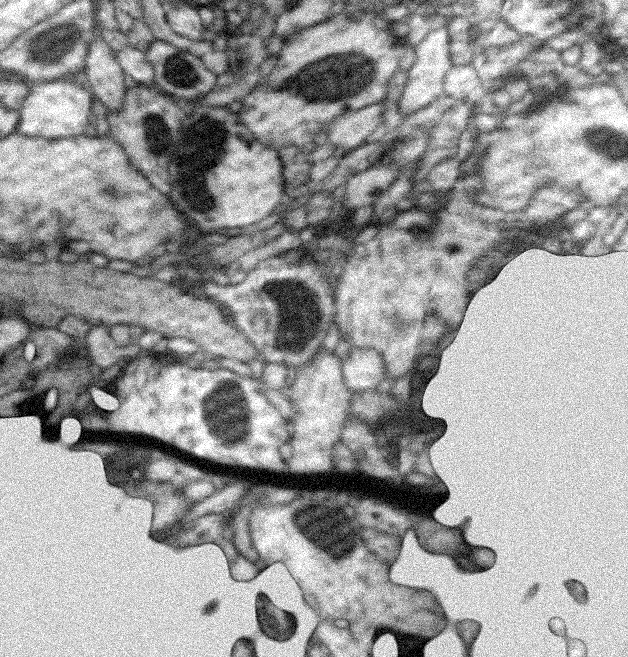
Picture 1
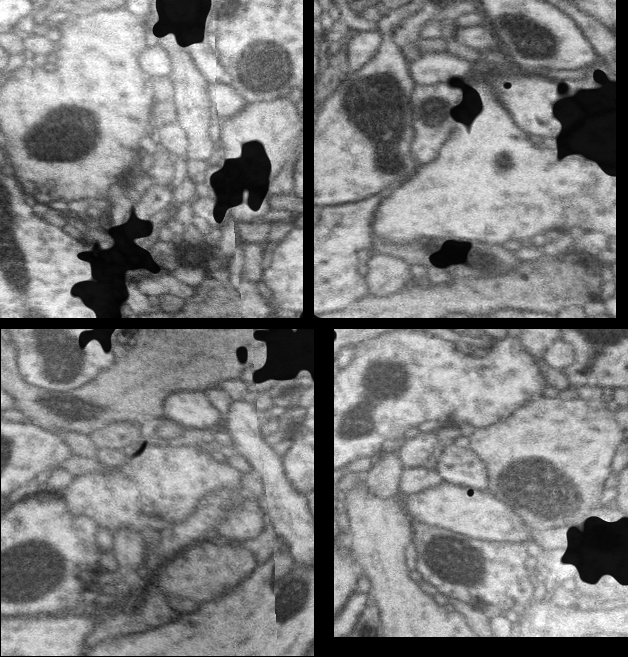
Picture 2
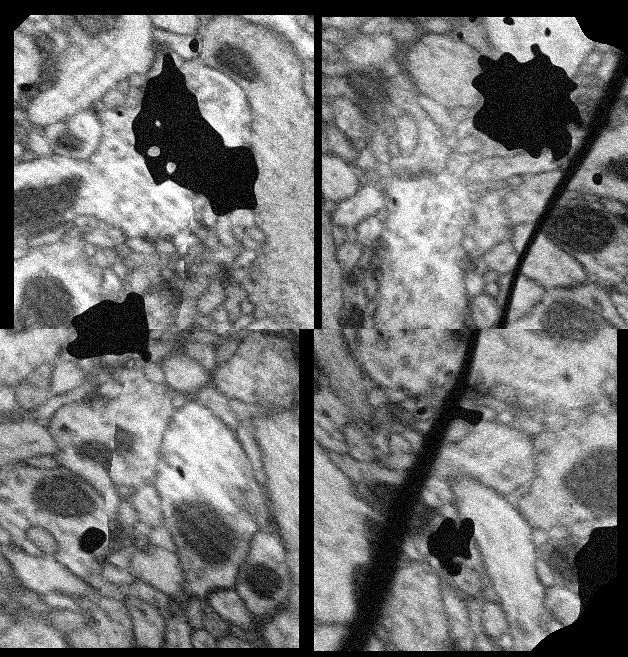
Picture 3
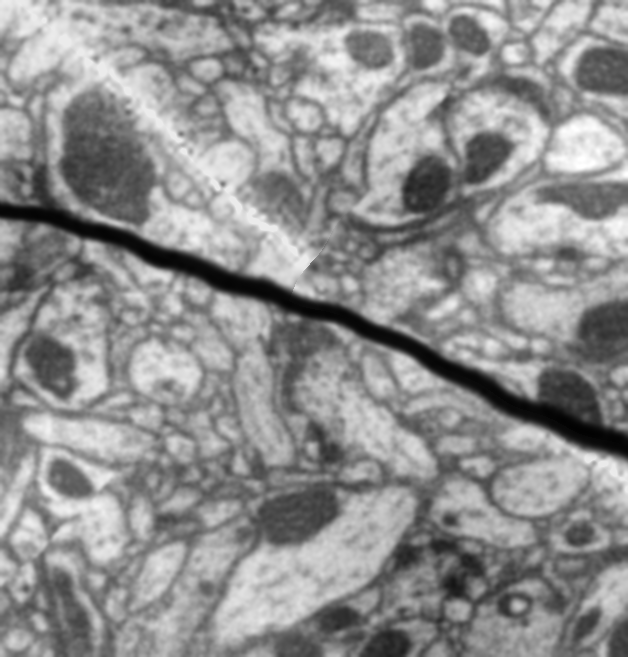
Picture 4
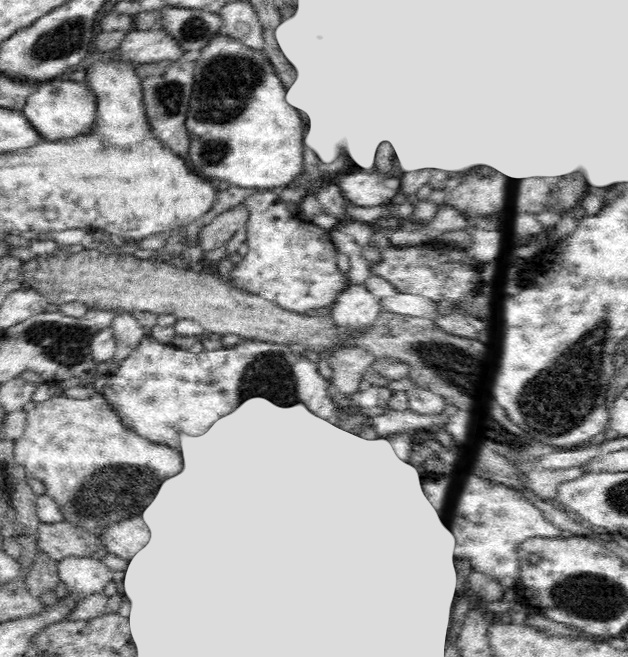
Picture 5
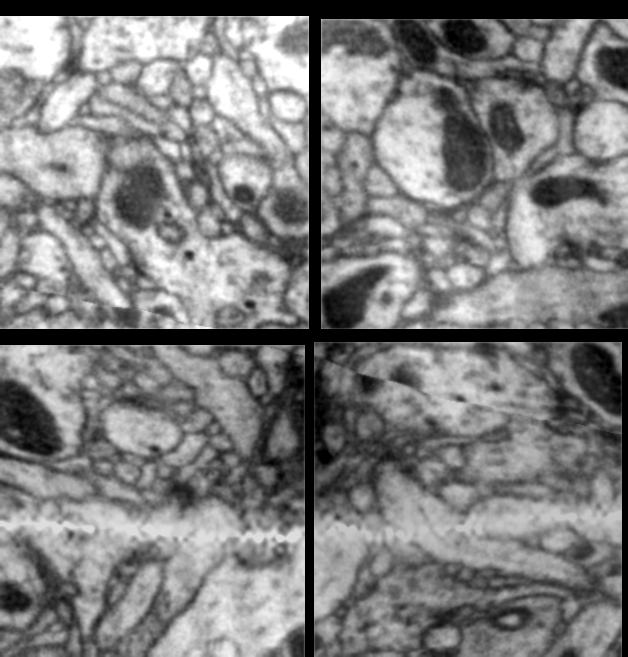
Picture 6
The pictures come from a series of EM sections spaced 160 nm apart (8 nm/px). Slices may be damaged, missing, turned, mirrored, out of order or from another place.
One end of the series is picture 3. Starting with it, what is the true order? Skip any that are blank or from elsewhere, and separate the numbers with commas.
3, 2, 5, 1, 6, 4

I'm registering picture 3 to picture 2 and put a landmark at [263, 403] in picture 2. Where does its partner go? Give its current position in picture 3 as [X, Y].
[344, 255]

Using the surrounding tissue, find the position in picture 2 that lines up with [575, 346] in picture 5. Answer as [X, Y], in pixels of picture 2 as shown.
[41, 304]

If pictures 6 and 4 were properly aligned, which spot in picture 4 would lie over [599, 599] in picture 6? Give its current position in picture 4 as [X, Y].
[600, 585]

